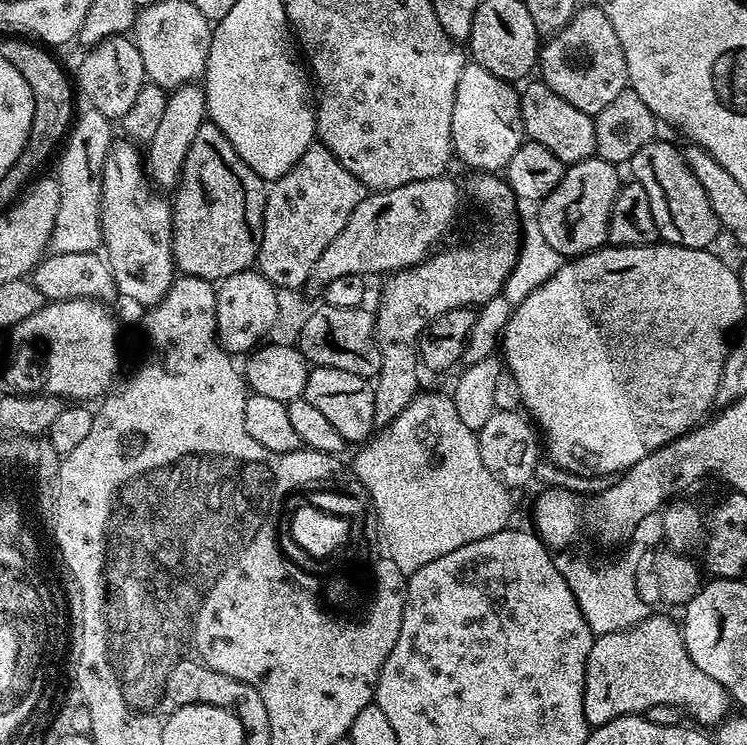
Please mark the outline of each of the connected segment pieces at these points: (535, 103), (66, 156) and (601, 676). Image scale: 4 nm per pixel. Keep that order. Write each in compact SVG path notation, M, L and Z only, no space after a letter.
M533 80L533 84L525 83L525 88L520 92L520 113L525 137L546 146L546 150L550 150L550 154L554 154L565 166L589 159L596 150L593 117L578 110L578 106L570 106L566 98L554 94L554 90L547 88L543 80Z
M85 107L85 112L75 117L59 153L60 165L54 178L60 187L58 218L54 218L54 230L50 234L49 249L55 254L82 254L101 247L100 199L102 198L102 174L108 152L114 139L113 121L107 120L97 108Z
M650 614L633 628L614 634L602 634L593 639L584 675L584 713L590 726L605 724L619 716L643 714L654 706L674 706L685 717L693 716L697 725L715 726L729 715L728 704L730 705L728 691L718 682L714 682L710 674L702 674L702 669L694 666L694 658L690 658L684 645L681 625L677 621L675 624L668 616Z

